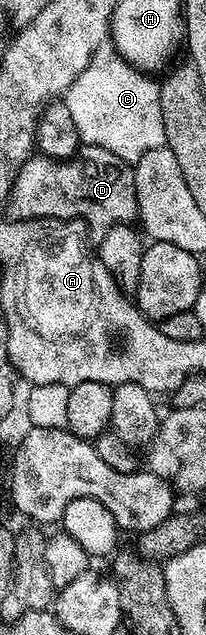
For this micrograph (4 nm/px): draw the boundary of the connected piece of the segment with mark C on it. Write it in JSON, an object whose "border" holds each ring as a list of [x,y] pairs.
{"border":[[[111,42],[93,52],[86,68],[68,88],[66,103],[81,141],[93,148],[110,150],[127,164],[135,166],[150,150],[165,147],[159,83],[125,60]]]}

